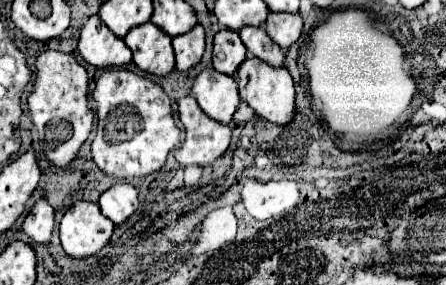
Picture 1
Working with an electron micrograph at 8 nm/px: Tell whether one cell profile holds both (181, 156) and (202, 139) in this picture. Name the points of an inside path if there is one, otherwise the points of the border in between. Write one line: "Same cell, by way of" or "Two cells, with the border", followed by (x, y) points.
Same cell, by way of (193, 146)

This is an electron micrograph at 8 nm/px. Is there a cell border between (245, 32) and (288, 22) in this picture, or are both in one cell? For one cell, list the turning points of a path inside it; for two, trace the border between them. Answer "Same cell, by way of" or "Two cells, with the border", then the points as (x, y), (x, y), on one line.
Two cells, with the border (263, 24), (266, 33), (272, 38), (272, 41), (274, 43), (277, 43), (277, 46), (280, 46), (284, 51)

